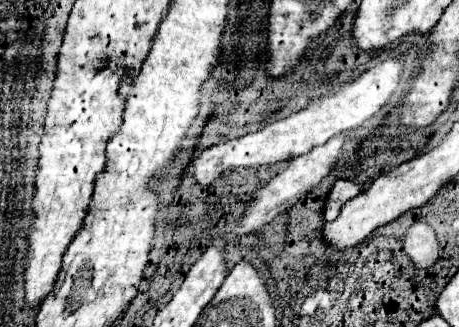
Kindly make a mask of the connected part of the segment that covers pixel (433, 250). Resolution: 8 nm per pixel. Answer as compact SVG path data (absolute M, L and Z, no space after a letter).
M415 222L413 226L409 226L409 230L405 232L403 250L411 258L413 266L419 270L431 268L439 260L439 254L441 254L437 236L433 228L425 222Z

